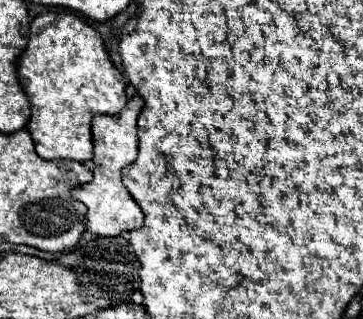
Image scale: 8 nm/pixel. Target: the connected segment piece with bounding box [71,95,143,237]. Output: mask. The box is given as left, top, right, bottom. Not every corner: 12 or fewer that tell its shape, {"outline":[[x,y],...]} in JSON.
{"outline":[[135,95],[117,115],[93,119],[93,181],[71,195],[85,229],[117,237],[143,225],[121,183],[137,159]]}

